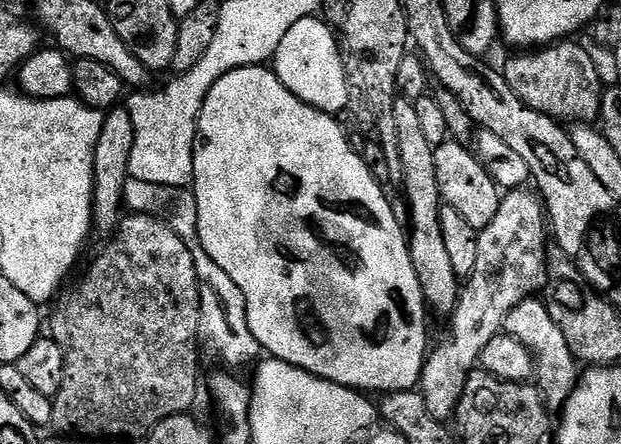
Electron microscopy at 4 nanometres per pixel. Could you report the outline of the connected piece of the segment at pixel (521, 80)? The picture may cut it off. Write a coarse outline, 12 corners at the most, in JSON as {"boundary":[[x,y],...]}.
{"boundary":[[577,40],[517,52],[507,84],[565,124],[601,117],[601,74]]}

